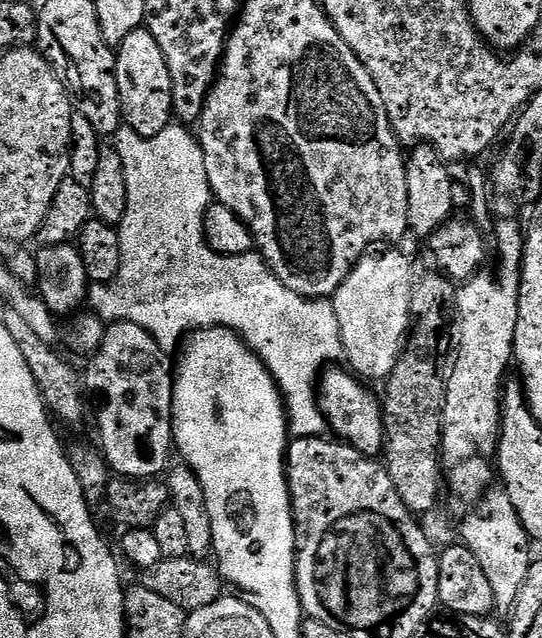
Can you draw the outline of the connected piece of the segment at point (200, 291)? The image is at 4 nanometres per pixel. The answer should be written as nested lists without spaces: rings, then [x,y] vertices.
[[[122,125],[115,136],[115,146],[119,157],[123,157],[123,173],[127,173],[127,213],[119,225],[122,263],[119,265],[118,275],[114,277],[111,283],[93,283],[90,286],[88,306],[105,321],[134,323],[143,329],[147,329],[147,333],[151,333],[151,337],[155,337],[157,344],[170,353],[176,352],[180,348],[186,336],[201,330],[203,327],[229,328],[230,331],[244,339],[245,344],[260,357],[265,368],[271,373],[271,377],[277,382],[277,387],[285,401],[285,413],[289,417],[290,432],[299,439],[324,436],[327,431],[327,424],[319,402],[319,376],[326,370],[327,365],[336,364],[343,355],[341,334],[339,333],[339,317],[335,317],[332,302],[328,298],[306,299],[304,295],[287,289],[287,285],[283,285],[283,281],[279,281],[279,277],[260,254],[220,255],[210,249],[209,242],[205,240],[205,214],[208,213],[211,202],[207,168],[204,164],[204,153],[201,144],[198,142],[198,136],[188,126],[170,125],[167,129],[163,129],[163,133],[148,139],[147,137],[139,137],[139,133],[135,133],[131,128]]]

